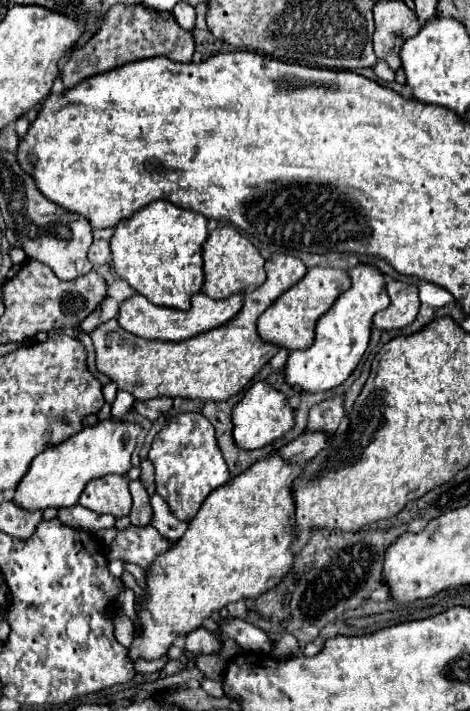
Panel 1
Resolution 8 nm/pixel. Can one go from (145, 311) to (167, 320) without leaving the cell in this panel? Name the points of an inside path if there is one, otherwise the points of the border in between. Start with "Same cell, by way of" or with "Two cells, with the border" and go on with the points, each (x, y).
Same cell, by way of (156, 314)

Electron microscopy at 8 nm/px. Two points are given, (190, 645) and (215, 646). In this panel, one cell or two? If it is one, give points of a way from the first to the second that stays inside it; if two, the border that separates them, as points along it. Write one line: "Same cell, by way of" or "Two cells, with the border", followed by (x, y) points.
Same cell, by way of (199, 635)

